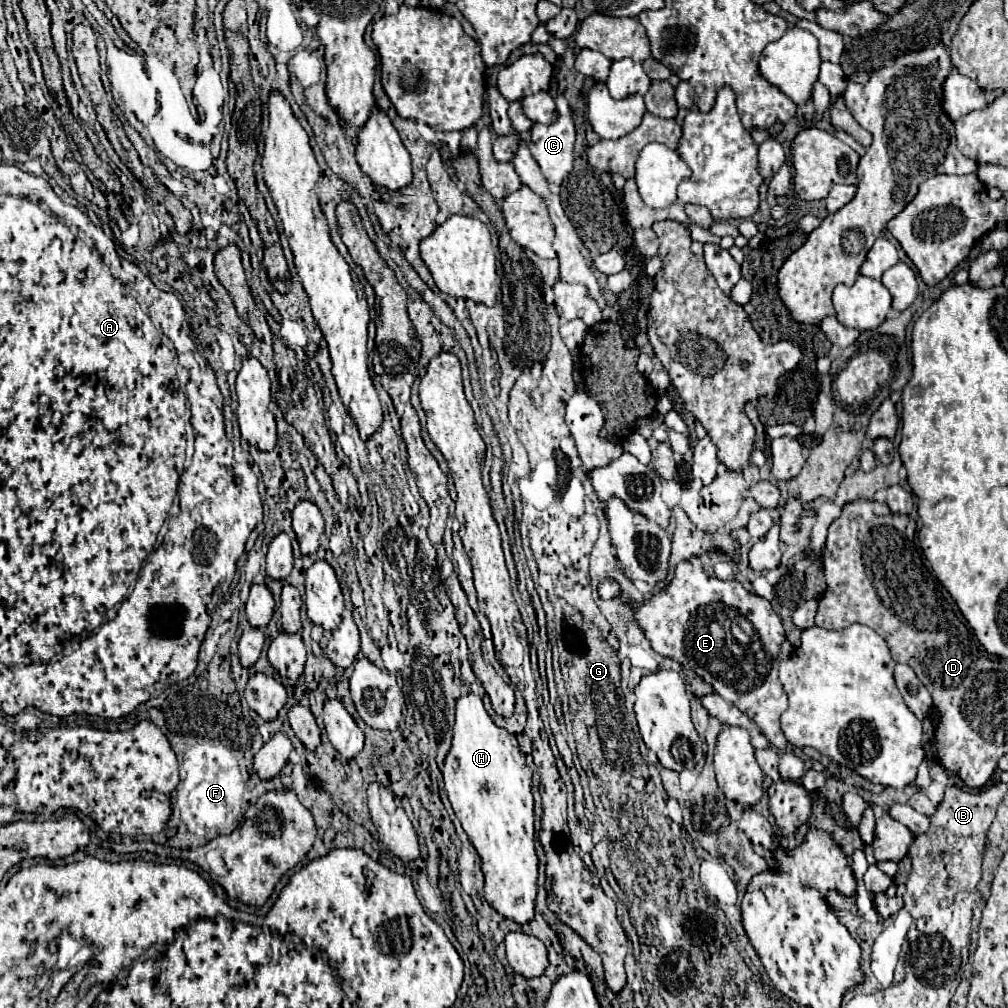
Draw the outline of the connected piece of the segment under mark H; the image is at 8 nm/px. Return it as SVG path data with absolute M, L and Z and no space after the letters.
M468 693L456 699L456 723L452 729L452 745L444 761L444 789L452 803L452 809L462 823L470 843L482 859L482 873L486 879L486 901L504 917L516 923L528 923L534 917L536 881L538 881L538 857L534 851L534 799L530 791L532 771L526 765L524 753L514 743L514 737L500 729L488 715L482 697Z

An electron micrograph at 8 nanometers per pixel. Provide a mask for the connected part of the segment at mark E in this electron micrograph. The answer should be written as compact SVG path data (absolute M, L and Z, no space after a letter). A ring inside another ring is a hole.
M694 557L690 561L680 561L674 569L672 581L652 593L652 597L644 599L642 605L634 607L634 621L642 627L656 653L670 657L684 667L690 667L696 675L710 683L718 695L746 713L772 745L778 749L786 747L786 737L780 729L780 715L784 707L788 707L788 699L778 679L778 655L784 641L784 627L770 601L746 591L734 579L722 581L718 577L706 575L700 561Z

